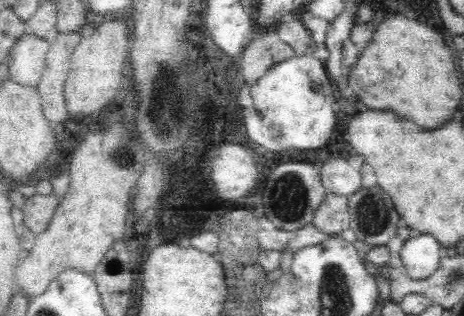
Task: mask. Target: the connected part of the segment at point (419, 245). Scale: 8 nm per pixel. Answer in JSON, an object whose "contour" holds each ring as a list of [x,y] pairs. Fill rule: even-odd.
{"contour":[[[419,235],[406,240],[399,250],[407,276],[413,280],[429,280],[438,268],[441,246],[431,236]]]}

